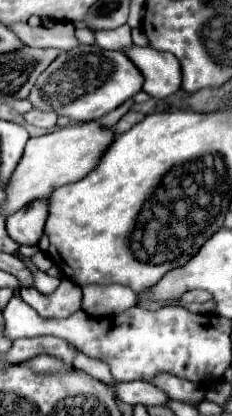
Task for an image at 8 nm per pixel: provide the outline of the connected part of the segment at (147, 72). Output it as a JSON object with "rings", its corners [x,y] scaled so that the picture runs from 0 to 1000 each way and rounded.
{"rings":[[[569,106],[560,115],[534,115],[526,125],[569,144],[569,154],[621,183],[612,216],[638,221],[647,231],[716,236],[776,212],[784,202],[776,149],[733,125],[681,125],[647,111],[612,115],[586,106]]]}

